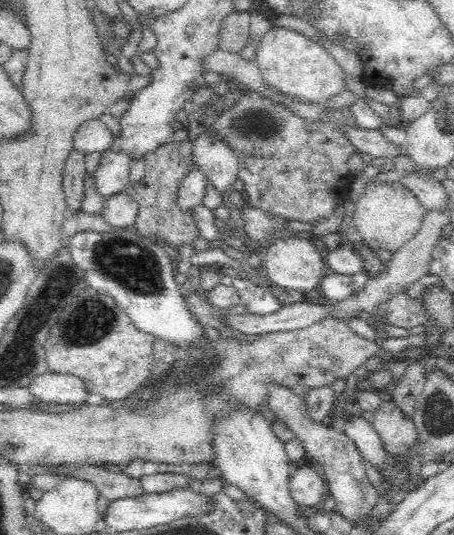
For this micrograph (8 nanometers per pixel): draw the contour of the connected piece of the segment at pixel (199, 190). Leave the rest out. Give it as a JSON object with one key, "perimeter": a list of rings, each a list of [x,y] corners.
{"perimeter":[[[193,165],[190,173],[179,184],[175,203],[184,210],[192,210],[197,206],[203,205],[203,198],[207,192],[207,186],[210,182],[197,165]]]}

